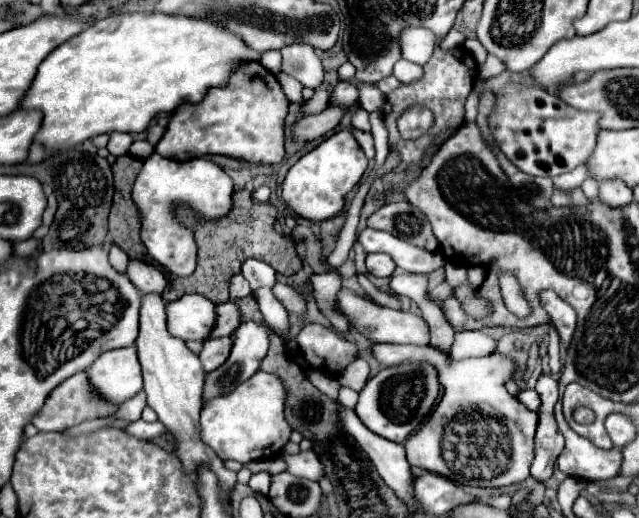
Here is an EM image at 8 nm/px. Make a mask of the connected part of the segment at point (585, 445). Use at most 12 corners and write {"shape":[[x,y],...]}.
{"shape":[[554,406],[566,438],[558,468],[588,482],[620,474],[622,454],[596,448],[570,430]]}

